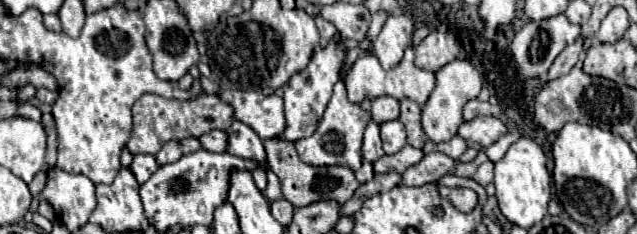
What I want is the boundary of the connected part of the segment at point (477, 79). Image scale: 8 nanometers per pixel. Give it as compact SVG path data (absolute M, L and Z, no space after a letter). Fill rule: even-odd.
M455 59L447 63L443 69L435 73L435 77L437 77L435 89L431 97L427 99L427 103L423 105L423 131L431 141L439 143L439 141L447 141L457 135L457 129L463 123L461 109L469 99L475 99L479 95L484 78L482 73L465 59Z

